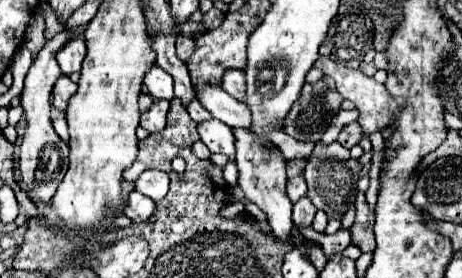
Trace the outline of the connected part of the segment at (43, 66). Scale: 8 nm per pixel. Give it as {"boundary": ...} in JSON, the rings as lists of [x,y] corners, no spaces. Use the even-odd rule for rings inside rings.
{"boundary":[[[65,30],[43,46],[37,60],[33,62],[33,66],[29,68],[29,72],[25,76],[25,88],[23,88],[23,96],[21,96],[21,106],[25,108],[25,114],[27,114],[27,130],[25,130],[25,136],[21,142],[21,154],[19,154],[19,180],[41,202],[49,202],[53,198],[53,194],[57,192],[57,186],[63,180],[67,166],[69,166],[69,146],[55,134],[51,120],[49,120],[49,110],[51,110],[49,96],[53,90],[51,88],[53,82],[61,76],[61,70],[55,62],[55,52],[61,46],[65,46],[65,42],[69,42],[71,38],[73,38],[73,32]]]}

